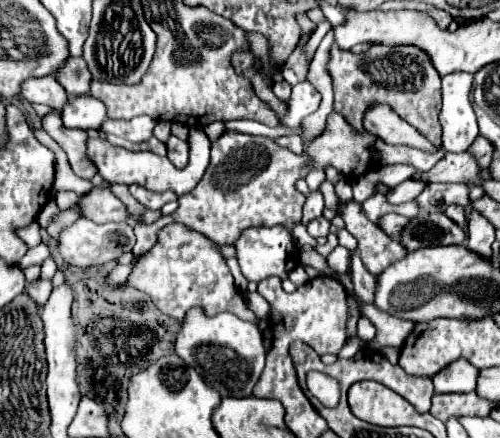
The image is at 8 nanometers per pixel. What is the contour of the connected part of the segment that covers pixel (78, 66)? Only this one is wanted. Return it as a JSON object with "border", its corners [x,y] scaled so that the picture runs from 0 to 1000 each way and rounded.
{"border":[[[136,130],[132,144],[108,162],[108,180],[132,203],[136,217],[148,221],[148,217],[168,217],[180,208],[184,171],[164,130],[156,135]]]}

